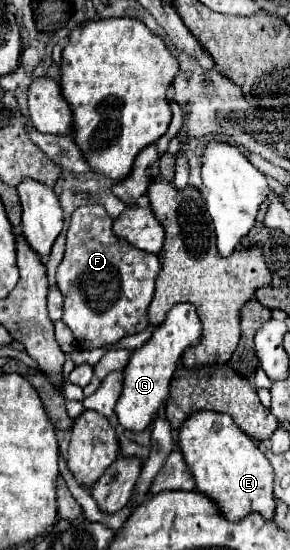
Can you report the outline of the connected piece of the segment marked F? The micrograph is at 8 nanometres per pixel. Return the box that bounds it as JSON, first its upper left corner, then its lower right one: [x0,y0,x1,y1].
[56,206,160,350]

